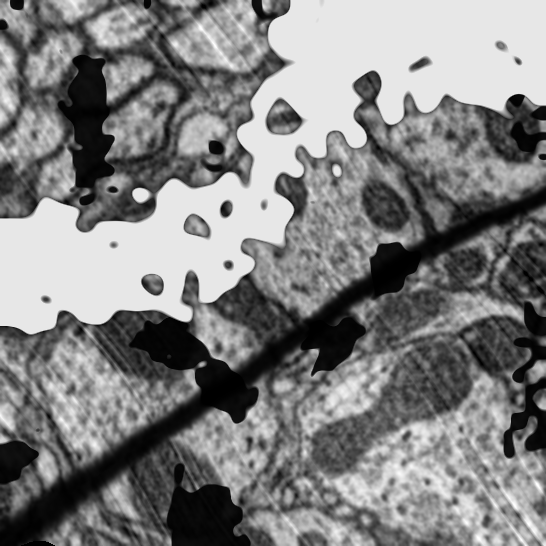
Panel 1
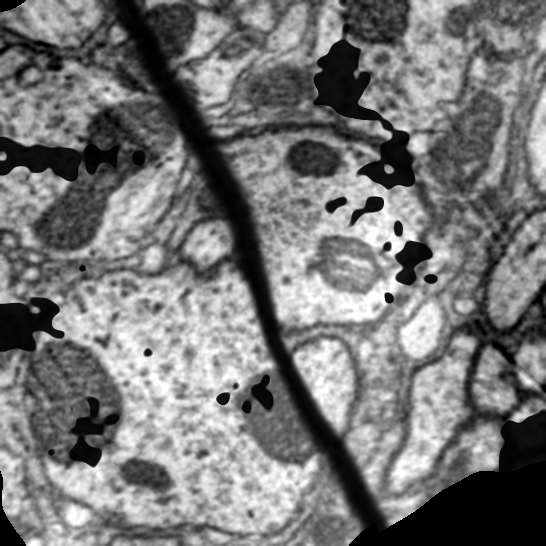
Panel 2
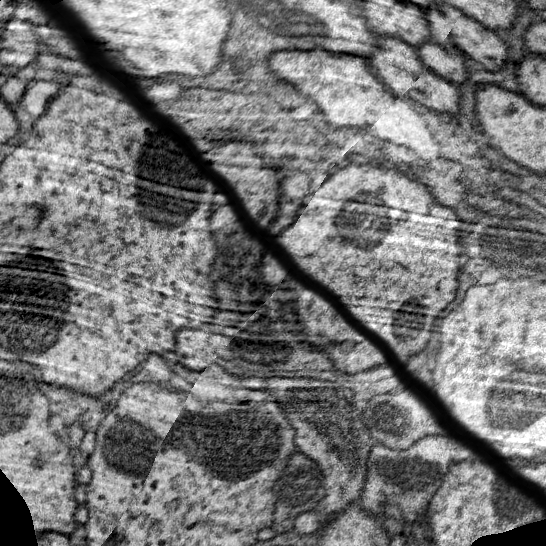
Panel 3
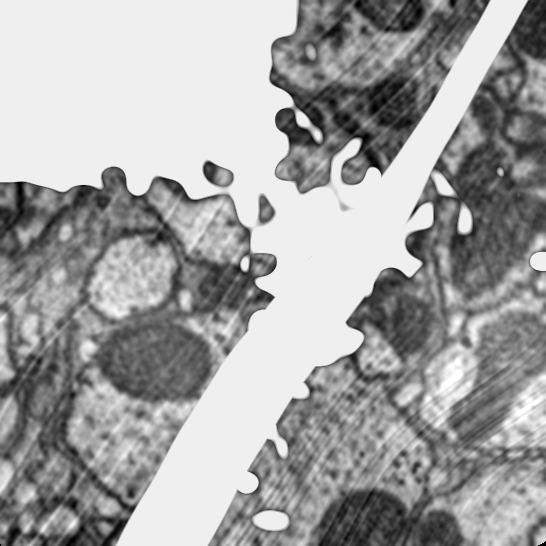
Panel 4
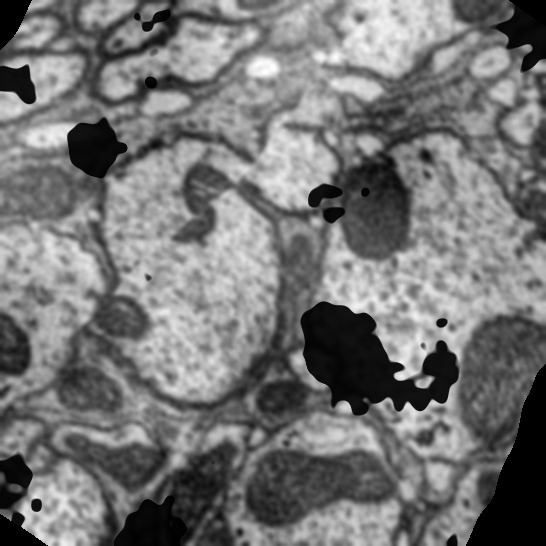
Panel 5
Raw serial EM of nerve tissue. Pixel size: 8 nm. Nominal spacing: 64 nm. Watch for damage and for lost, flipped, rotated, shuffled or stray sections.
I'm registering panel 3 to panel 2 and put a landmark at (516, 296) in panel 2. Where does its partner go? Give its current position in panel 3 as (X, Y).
(492, 102)

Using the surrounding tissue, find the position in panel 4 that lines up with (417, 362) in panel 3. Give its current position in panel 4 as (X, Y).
(345, 111)

